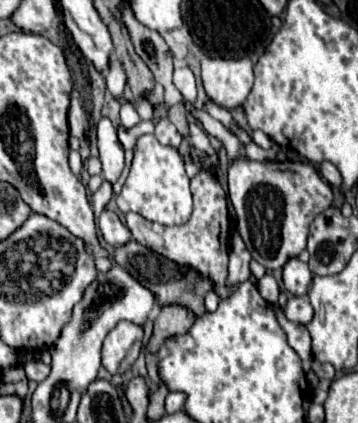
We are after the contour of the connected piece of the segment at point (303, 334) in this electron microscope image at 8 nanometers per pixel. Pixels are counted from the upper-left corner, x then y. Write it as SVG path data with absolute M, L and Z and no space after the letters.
M276 312L278 314L278 322L284 328L286 336L288 336L288 344L292 346L292 350L300 356L302 360L302 368L308 372L310 370L310 362L312 362L312 352L310 352L310 334L306 330L304 324L296 324L286 320L284 312Z

